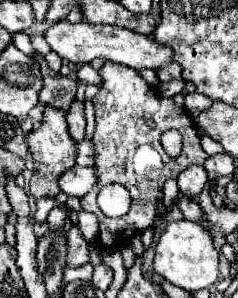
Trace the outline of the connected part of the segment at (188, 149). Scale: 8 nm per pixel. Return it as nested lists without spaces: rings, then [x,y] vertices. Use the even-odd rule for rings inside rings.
[[[105,61],[105,65],[99,71],[101,85],[99,93],[95,97],[95,165],[97,171],[97,183],[95,187],[81,197],[81,209],[91,211],[99,219],[99,235],[95,243],[87,243],[83,237],[79,225],[71,225],[67,231],[67,243],[69,243],[69,255],[67,255],[67,267],[81,267],[89,263],[89,251],[91,249],[111,249],[127,243],[135,233],[141,233],[143,229],[151,227],[157,217],[157,205],[163,195],[163,185],[167,179],[177,179],[177,175],[187,165],[203,165],[207,159],[207,153],[199,145],[199,133],[191,119],[191,115],[177,107],[173,99],[167,99],[159,95],[153,87],[147,85],[147,81],[139,75],[139,71],[131,67],[123,67],[113,61]],[[167,129],[177,129],[183,135],[183,151],[179,157],[171,157],[161,147],[161,135]],[[109,183],[121,183],[129,195],[131,195],[131,211],[119,219],[109,219],[101,213],[97,207],[97,193],[109,185]]]

